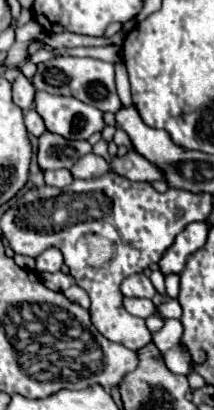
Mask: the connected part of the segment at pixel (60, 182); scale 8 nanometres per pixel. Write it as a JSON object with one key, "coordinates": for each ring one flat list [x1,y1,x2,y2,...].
{"coordinates":[[46,170,44,176,46,176,46,184,56,186,56,188,64,188,74,180,70,170]]}

